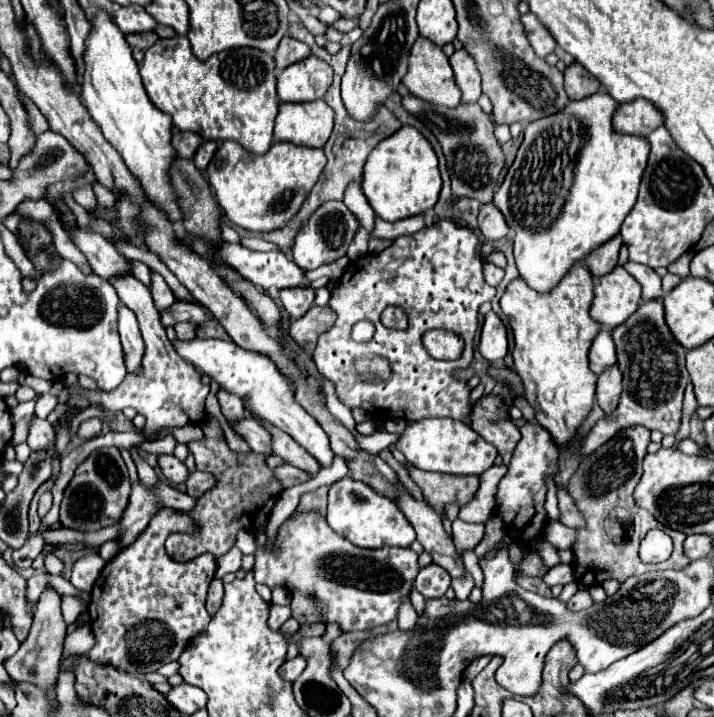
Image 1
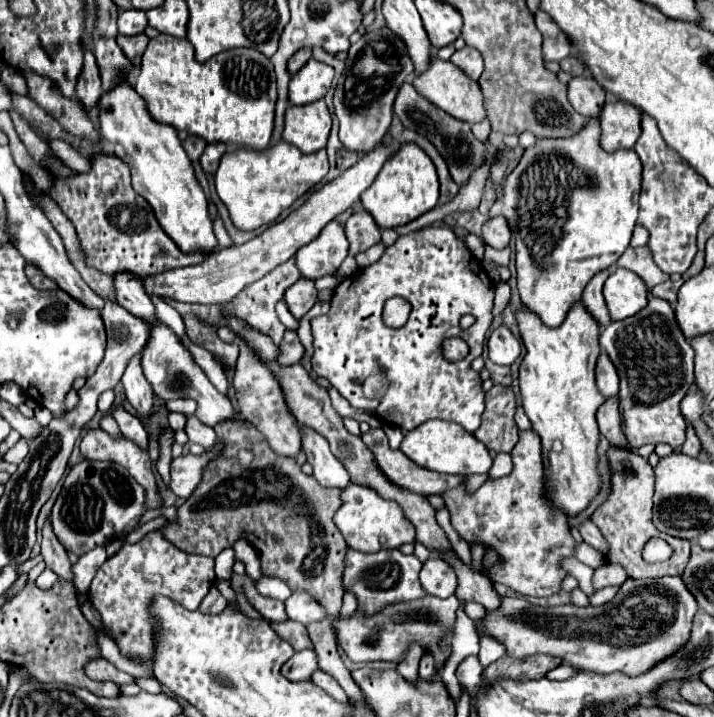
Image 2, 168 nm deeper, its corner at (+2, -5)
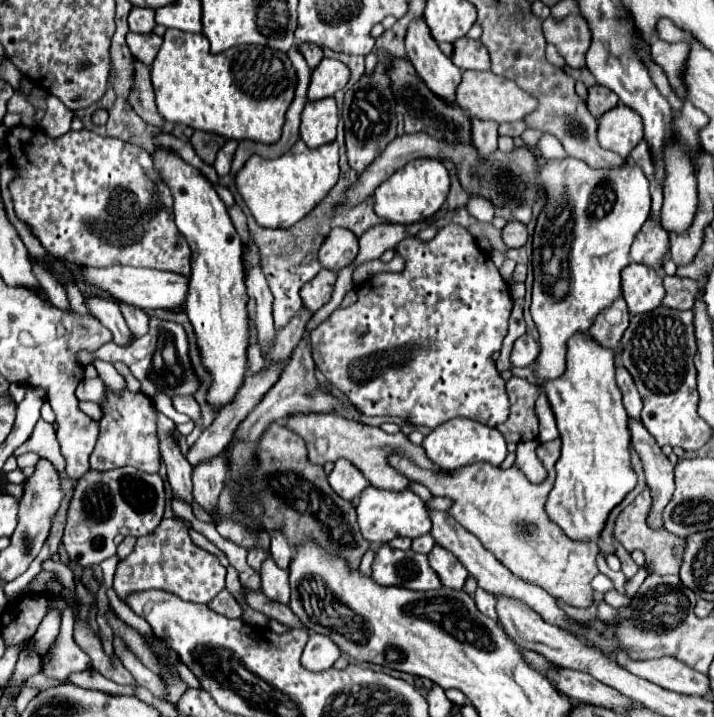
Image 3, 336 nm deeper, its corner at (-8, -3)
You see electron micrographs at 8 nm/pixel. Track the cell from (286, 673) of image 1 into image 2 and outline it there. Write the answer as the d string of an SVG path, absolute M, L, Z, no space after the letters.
M301 650L295 652L281 668L283 676L297 682L297 680L309 680L311 674L317 670L317 654L313 650Z

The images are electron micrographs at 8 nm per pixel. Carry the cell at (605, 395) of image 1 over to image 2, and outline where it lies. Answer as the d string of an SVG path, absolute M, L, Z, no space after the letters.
M607 398L607 402L597 412L597 422L601 434L609 440L611 446L617 448L629 448L629 440L625 438L621 430L621 414L619 414L619 400Z

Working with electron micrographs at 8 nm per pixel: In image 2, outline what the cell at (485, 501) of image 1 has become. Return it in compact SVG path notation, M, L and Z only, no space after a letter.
M497 454L495 460L493 460L493 466L489 470L489 476L491 478L499 478L499 476L505 476L513 470L513 458L511 454Z

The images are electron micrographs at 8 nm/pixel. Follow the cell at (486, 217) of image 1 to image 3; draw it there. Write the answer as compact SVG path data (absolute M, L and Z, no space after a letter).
M513 220L513 222L507 222L507 224L505 224L505 228L501 230L501 238L503 238L503 242L505 242L509 248L519 248L519 246L523 246L523 244L527 242L529 234L527 234L525 224Z

